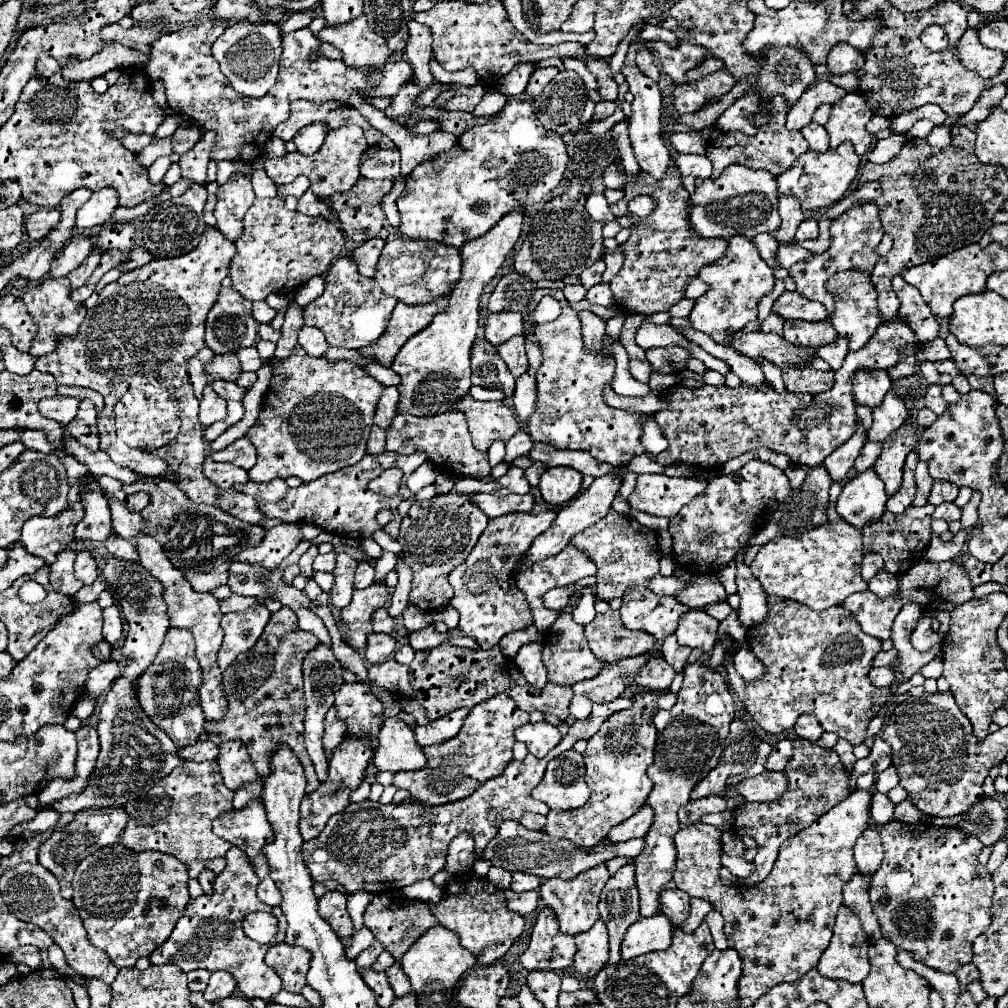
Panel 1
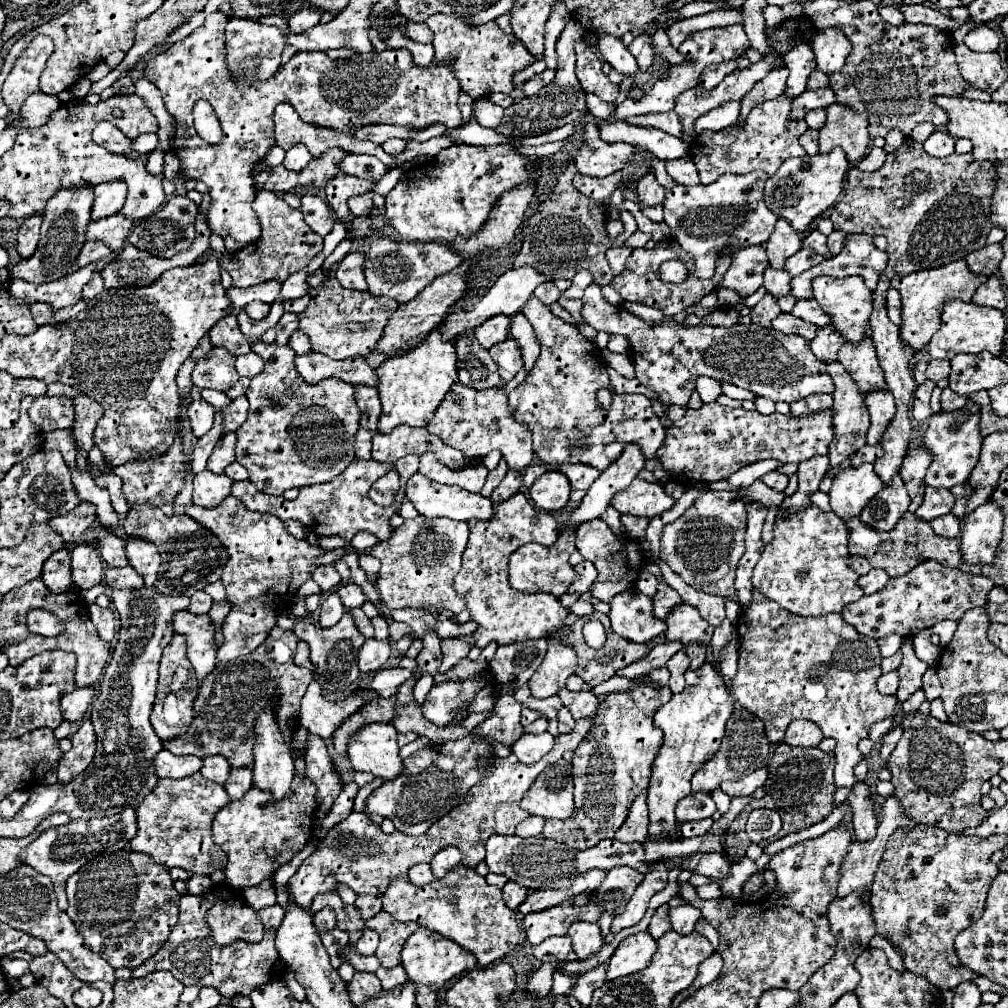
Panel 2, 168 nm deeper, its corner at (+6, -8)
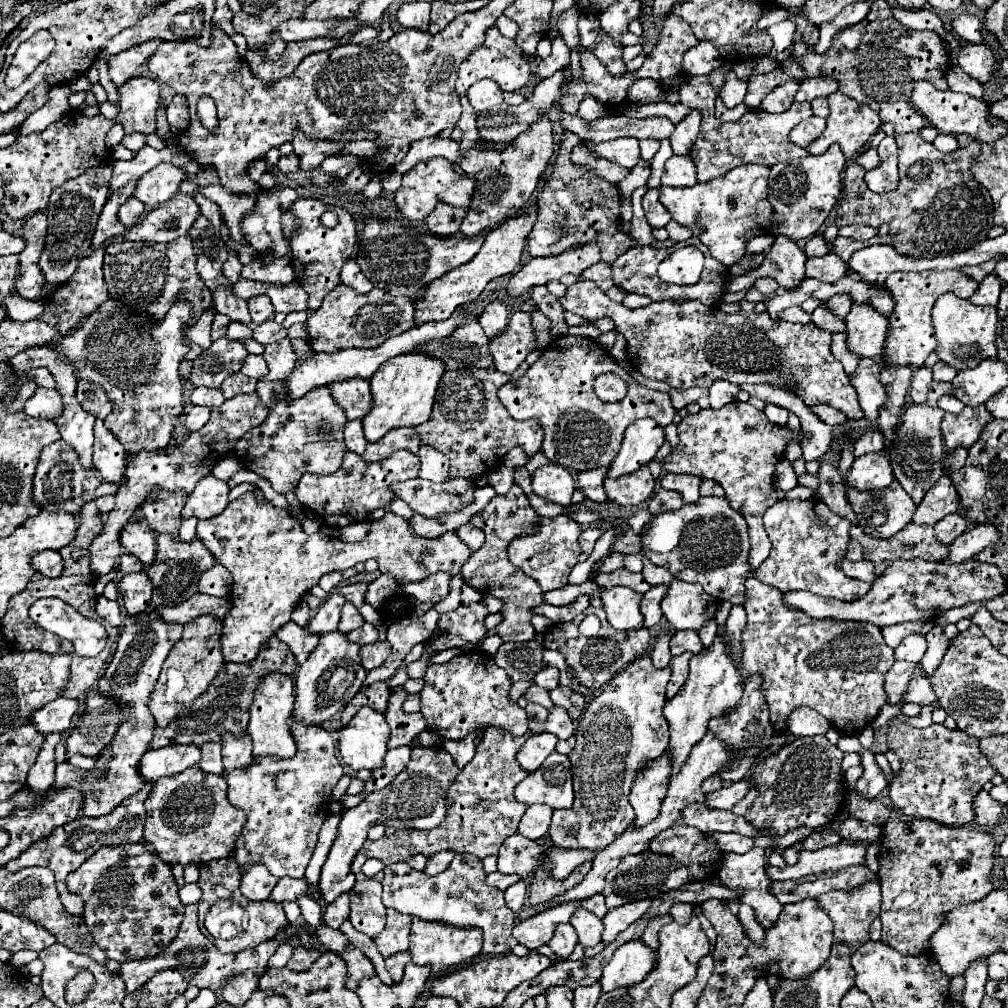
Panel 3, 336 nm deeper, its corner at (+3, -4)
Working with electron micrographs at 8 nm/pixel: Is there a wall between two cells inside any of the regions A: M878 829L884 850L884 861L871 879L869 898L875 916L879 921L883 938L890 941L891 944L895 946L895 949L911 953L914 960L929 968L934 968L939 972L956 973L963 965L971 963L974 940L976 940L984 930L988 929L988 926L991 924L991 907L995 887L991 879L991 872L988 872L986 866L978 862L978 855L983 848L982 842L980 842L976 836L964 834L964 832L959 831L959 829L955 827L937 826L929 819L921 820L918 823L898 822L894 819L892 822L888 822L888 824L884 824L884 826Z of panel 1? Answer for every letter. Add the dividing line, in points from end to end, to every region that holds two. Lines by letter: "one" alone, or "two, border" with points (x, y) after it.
A: one

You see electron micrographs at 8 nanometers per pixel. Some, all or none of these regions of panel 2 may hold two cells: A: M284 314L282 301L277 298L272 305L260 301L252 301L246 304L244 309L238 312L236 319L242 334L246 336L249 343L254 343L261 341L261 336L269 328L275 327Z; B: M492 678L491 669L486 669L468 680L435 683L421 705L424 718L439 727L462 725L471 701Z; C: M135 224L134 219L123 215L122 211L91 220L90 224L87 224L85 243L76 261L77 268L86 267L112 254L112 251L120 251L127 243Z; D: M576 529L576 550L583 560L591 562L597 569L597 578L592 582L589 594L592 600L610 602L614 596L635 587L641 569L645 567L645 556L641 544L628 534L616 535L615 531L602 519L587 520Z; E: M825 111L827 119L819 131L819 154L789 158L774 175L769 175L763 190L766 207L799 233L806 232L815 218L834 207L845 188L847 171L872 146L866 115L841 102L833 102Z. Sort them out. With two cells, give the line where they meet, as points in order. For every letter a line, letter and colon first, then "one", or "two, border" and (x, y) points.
A: two, border (271, 305), (267, 314), (258, 320), (252, 319), (243, 309)
B: one
C: two, border (85, 241), (98, 239), (113, 250)
D: one
E: two, border (819, 153), (827, 153), (833, 147), (838, 146), (844, 152), (845, 158), (853, 164)

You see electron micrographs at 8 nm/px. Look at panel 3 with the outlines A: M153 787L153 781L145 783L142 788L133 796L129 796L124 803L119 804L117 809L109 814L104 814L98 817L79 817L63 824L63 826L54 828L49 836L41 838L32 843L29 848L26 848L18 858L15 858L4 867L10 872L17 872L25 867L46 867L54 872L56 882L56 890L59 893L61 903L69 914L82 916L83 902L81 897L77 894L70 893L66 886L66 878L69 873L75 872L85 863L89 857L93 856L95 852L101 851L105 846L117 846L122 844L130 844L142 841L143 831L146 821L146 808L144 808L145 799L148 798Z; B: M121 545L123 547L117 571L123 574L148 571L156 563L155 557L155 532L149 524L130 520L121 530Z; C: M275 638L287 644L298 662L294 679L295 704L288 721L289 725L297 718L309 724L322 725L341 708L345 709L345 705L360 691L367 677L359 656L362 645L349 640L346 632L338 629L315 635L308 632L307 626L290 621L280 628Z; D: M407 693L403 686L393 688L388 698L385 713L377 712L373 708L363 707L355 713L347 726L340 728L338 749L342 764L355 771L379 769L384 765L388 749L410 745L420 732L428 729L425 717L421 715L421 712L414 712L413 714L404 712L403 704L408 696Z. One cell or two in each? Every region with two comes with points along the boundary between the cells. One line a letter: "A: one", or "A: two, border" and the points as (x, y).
A: one
B: two, border (123, 552), (132, 553), (144, 569)
C: two, border (318, 635), (316, 645), (298, 665)
D: two, border (384, 713), (386, 723), (389, 726), (388, 748)

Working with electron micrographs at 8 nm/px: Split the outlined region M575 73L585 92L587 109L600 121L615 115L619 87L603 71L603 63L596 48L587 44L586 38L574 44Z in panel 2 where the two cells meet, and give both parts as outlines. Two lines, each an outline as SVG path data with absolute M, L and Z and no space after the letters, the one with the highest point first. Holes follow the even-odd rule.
M586 38L574 44L575 73L585 93L594 93L604 102L615 102L619 87L613 84L603 71L603 63L596 48L587 44Z
M585 93L587 99L587 109L591 112L594 117L600 121L606 120L612 115L615 115L617 103L615 102L604 102L599 99L594 93Z

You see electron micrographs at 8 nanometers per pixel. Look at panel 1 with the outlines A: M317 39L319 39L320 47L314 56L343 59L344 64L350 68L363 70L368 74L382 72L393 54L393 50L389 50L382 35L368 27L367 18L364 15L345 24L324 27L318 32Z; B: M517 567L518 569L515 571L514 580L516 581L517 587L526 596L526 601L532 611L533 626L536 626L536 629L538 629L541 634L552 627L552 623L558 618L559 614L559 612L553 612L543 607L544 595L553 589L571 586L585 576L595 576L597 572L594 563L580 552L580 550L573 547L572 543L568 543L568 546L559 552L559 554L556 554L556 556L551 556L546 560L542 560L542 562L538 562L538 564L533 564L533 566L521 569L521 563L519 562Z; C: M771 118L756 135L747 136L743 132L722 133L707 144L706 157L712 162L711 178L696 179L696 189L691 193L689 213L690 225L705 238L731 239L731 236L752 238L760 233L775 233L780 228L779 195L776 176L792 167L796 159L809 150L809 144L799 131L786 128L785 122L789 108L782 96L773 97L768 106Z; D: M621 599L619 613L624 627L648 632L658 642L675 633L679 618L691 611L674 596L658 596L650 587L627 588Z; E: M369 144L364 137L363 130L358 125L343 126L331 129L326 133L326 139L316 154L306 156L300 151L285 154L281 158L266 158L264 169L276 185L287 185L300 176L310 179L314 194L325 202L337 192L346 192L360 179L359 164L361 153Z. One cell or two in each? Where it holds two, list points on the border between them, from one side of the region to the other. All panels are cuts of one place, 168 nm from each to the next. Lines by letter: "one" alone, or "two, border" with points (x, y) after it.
A: two, border (319, 41), (331, 43), (341, 54), (341, 58)
B: one
C: two, border (775, 177), (765, 169), (750, 168), (741, 164), (730, 164), (717, 177), (711, 178)
D: one
E: one

